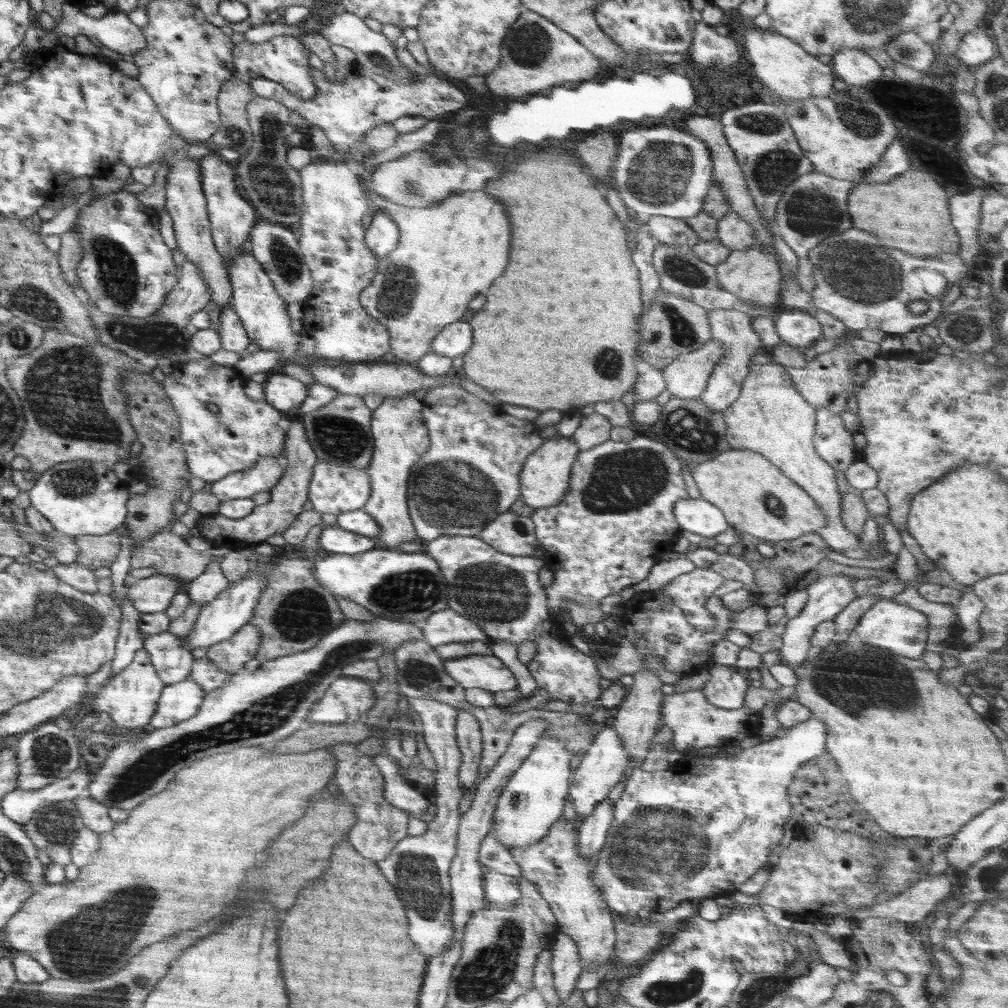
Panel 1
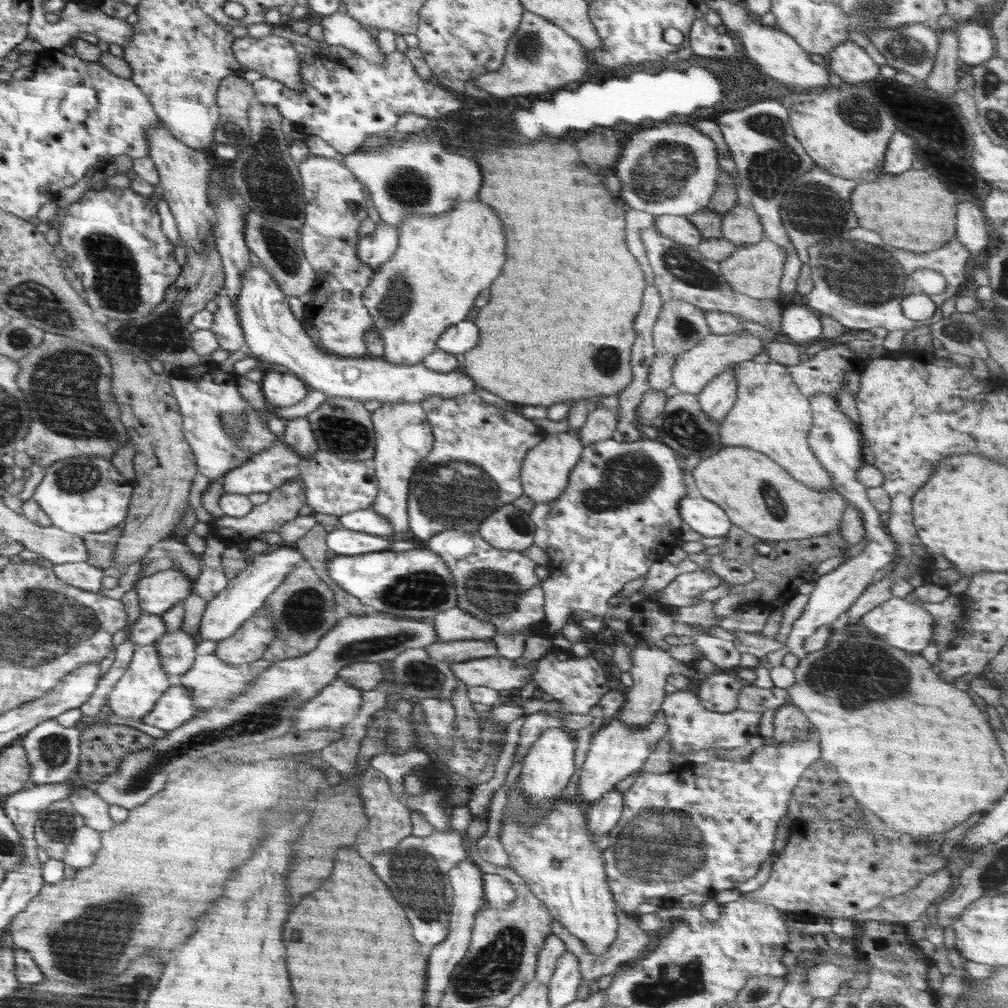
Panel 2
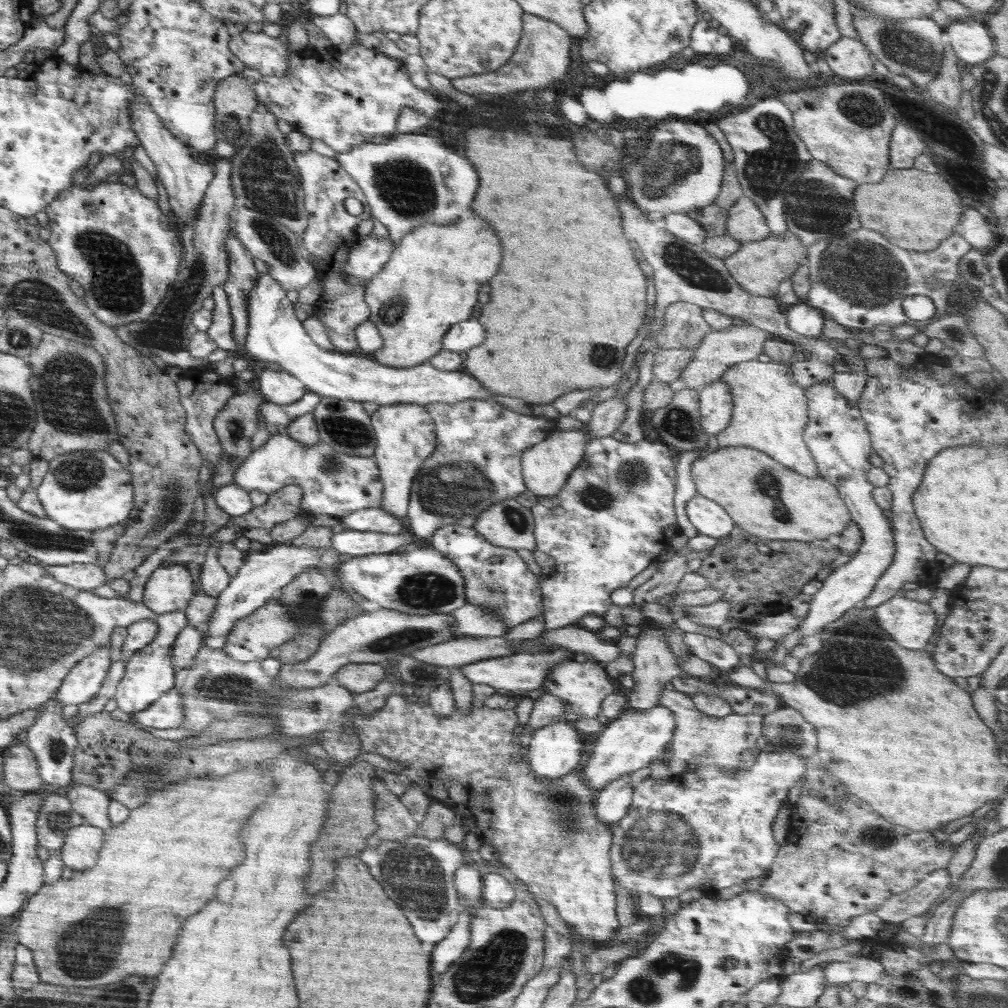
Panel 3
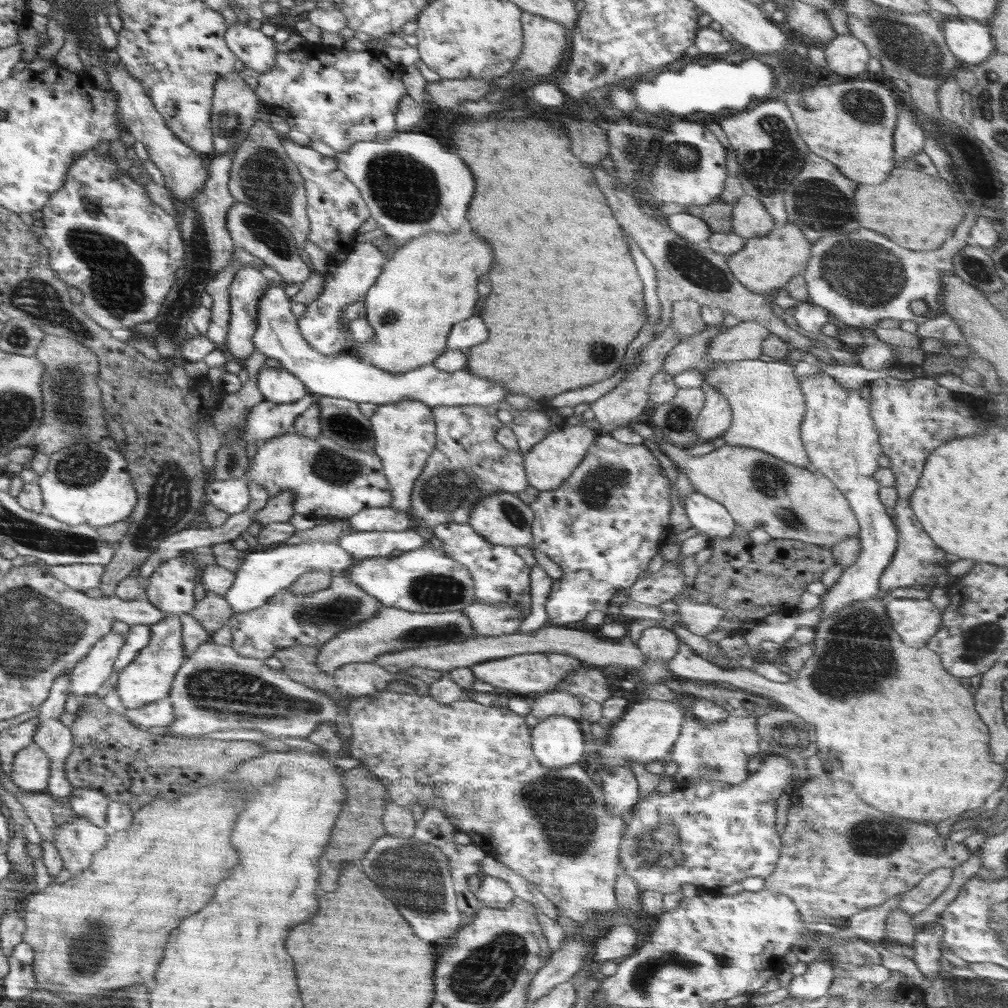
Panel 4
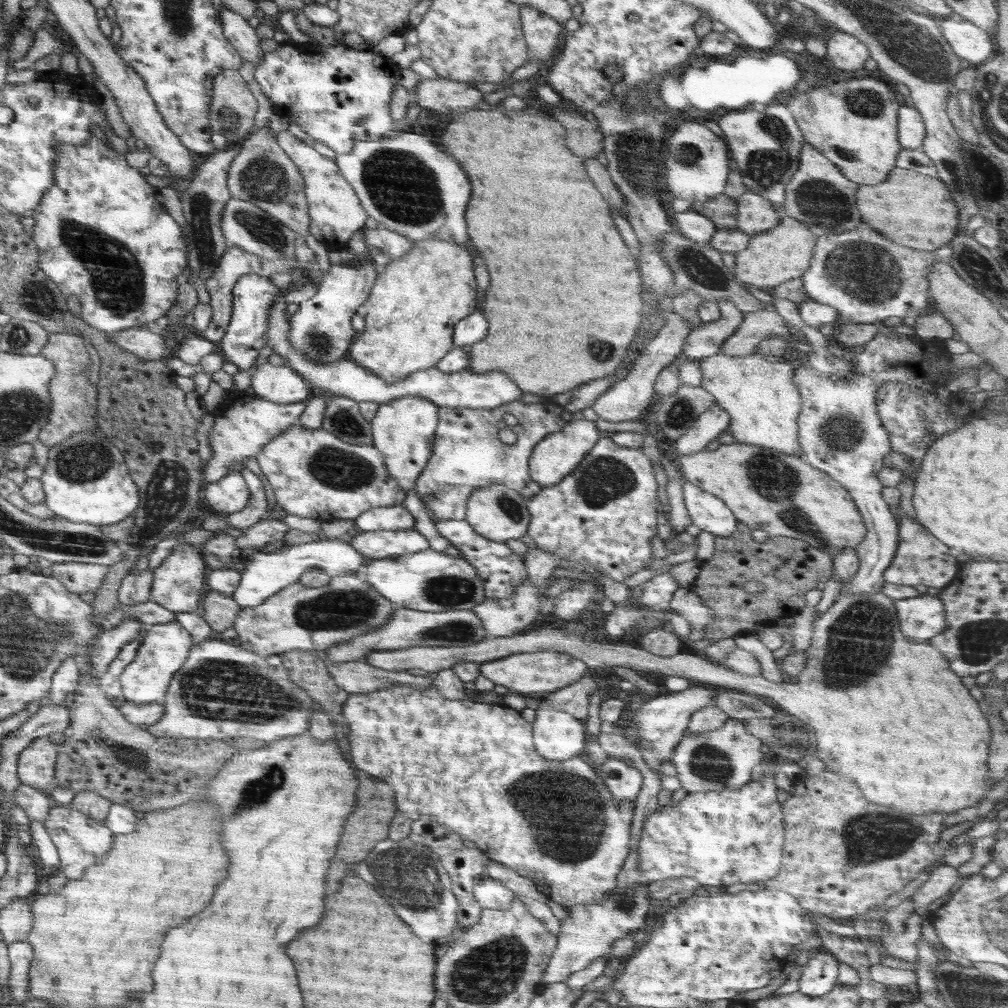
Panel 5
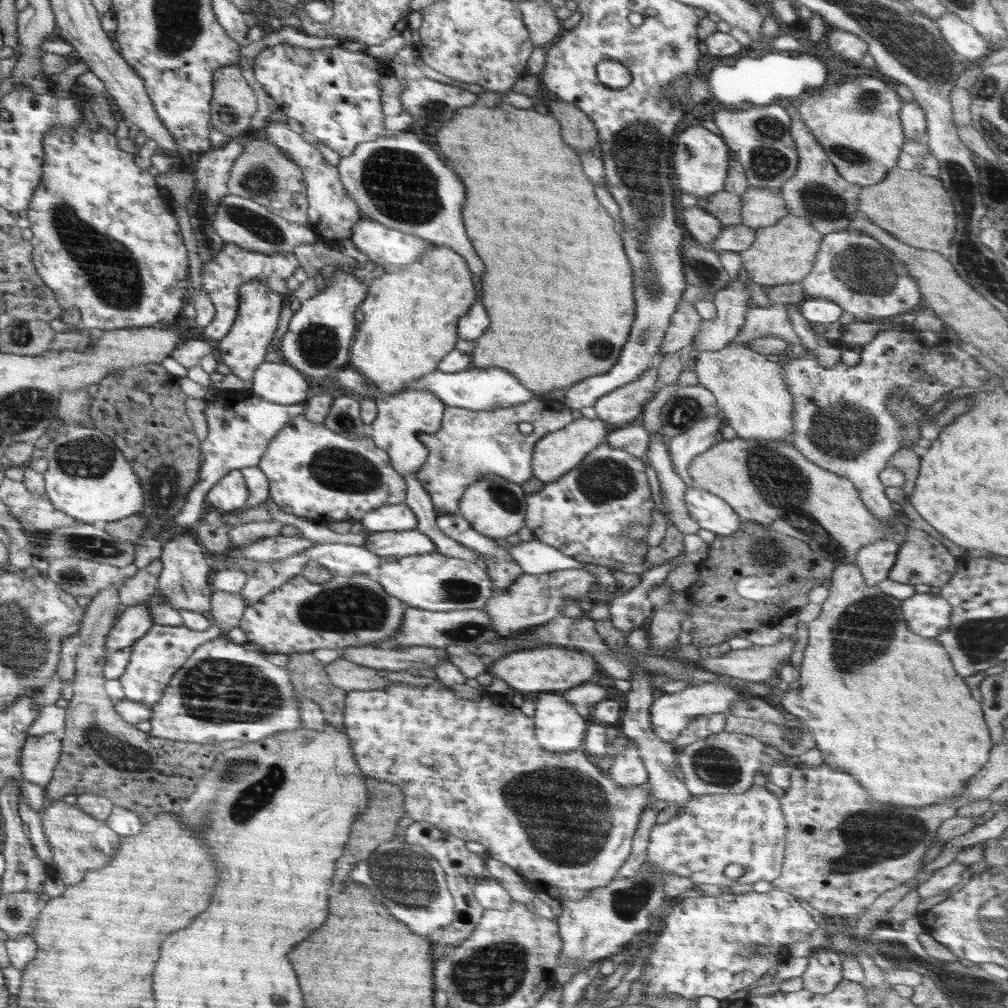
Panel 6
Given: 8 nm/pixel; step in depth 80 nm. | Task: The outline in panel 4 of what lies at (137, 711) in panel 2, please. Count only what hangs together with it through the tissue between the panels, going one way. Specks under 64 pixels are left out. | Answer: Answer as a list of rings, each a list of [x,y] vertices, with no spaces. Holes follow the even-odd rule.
[[[168,614],[159,623],[151,625],[151,631],[149,643],[118,675],[116,689],[123,704],[122,708],[140,708],[169,696],[175,675],[186,661],[183,617]]]

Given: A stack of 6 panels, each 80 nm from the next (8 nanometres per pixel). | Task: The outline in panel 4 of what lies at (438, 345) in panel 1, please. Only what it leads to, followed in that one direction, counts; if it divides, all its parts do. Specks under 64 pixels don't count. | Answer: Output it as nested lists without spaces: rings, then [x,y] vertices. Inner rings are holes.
[[[472,315],[468,320],[461,320],[450,330],[446,339],[447,350],[462,350],[482,344],[488,338],[488,330],[480,316]]]

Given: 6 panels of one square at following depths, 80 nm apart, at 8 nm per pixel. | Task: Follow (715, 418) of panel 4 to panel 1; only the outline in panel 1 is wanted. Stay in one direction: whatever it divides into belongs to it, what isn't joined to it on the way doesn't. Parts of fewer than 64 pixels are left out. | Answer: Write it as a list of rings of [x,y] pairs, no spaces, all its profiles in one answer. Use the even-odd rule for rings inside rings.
[[[716,309],[707,311],[707,317],[712,339],[720,342],[720,348],[724,348],[724,357],[712,370],[707,388],[699,398],[711,410],[723,412],[739,398],[743,380],[752,366],[751,358],[759,354],[764,344],[752,328],[752,316],[746,312]]]

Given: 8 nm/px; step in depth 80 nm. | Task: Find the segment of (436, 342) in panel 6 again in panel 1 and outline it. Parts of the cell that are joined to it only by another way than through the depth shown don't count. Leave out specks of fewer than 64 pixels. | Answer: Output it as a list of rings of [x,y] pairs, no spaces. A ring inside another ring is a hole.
[[[370,186],[370,190],[366,190],[366,192],[370,192],[370,199],[374,201],[382,210],[386,210],[388,212],[388,215],[391,217],[391,219],[398,225],[399,228],[399,241],[397,244],[397,247],[393,249],[392,252],[388,252],[386,255],[384,255],[382,258],[378,259],[378,264],[376,267],[377,273],[374,275],[374,278],[372,279],[372,282],[364,288],[364,290],[360,293],[359,301],[362,305],[362,308],[370,315],[372,318],[375,318],[380,322],[380,324],[384,325],[386,329],[388,329],[388,333],[390,333],[390,354],[394,355],[396,359],[398,359],[398,362],[401,363],[408,363],[408,364],[417,364],[420,359],[422,359],[426,354],[430,353],[430,345],[432,345],[432,341],[436,339],[436,336],[444,327],[446,327],[448,324],[453,324],[456,321],[460,321],[464,314],[466,314],[466,308],[468,308],[468,302],[476,296],[476,294],[480,294],[484,288],[490,288],[490,284],[498,278],[498,276],[502,276],[502,272],[504,272],[504,268],[506,268],[506,264],[508,264],[508,252],[510,252],[510,222],[508,222],[508,218],[506,218],[506,214],[504,214],[504,208],[500,206],[500,202],[496,202],[496,200],[492,200],[490,196],[486,196],[486,192],[484,190],[474,190],[474,192],[460,192],[460,194],[456,194],[456,192],[453,192],[446,200],[441,200],[440,204],[433,204],[432,206],[429,206],[428,208],[408,208],[407,206],[400,206],[399,204],[394,204],[393,202],[388,202],[385,198],[381,198],[381,196],[378,196],[375,192],[373,192],[373,189]]]

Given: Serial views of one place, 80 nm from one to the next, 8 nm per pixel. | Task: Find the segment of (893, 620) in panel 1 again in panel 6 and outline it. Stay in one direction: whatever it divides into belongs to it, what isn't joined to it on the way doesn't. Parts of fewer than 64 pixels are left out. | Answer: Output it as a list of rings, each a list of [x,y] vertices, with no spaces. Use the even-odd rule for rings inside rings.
[[[936,590],[930,593],[916,593],[901,601],[904,621],[910,632],[931,639],[949,627],[951,604]]]

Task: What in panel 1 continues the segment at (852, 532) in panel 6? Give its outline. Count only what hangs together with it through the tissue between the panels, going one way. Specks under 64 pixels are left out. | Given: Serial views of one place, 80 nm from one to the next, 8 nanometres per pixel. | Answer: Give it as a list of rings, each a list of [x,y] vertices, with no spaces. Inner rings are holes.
[[[727,450],[714,460],[693,466],[692,476],[701,497],[720,508],[730,527],[767,542],[816,533],[827,523],[821,506],[799,484],[756,452]]]

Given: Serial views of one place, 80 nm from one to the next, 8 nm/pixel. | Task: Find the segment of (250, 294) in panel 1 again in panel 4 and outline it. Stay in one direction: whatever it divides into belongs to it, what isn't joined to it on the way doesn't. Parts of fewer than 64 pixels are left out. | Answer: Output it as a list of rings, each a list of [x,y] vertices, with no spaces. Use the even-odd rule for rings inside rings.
[[[271,282],[268,283],[267,291],[263,294],[258,305],[256,333],[254,333],[254,339],[252,339],[254,352],[260,352],[260,354],[264,354],[264,357],[280,362],[282,369],[294,374],[312,393],[321,396],[330,396],[332,398],[346,399],[358,404],[370,402],[379,406],[398,403],[404,400],[416,400],[422,402],[422,404],[426,404],[430,408],[463,405],[479,405],[490,408],[494,404],[503,403],[509,394],[504,386],[500,386],[500,383],[493,383],[484,377],[471,374],[466,369],[442,371],[435,368],[431,363],[410,372],[394,374],[364,363],[359,356],[353,356],[351,350],[339,353],[338,355],[324,356],[312,349],[304,341],[304,337],[300,335],[300,329],[298,329],[297,317],[290,311],[290,306],[291,298],[285,293],[285,287],[282,284],[273,285]]]

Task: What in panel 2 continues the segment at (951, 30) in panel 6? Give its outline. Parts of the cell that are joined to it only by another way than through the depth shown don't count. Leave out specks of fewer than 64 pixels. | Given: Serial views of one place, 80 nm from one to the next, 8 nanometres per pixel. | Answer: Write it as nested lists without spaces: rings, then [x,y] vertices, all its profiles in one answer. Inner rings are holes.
[[[975,21],[963,22],[953,28],[959,40],[959,60],[974,66],[996,56],[994,38],[989,29],[982,28]]]

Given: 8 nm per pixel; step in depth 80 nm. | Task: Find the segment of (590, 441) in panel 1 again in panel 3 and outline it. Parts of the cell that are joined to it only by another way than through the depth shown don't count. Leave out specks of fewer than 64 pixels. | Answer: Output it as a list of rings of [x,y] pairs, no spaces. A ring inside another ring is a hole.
[[[626,395],[614,396],[592,405],[592,419],[584,428],[588,440],[612,436],[612,433],[624,422],[626,413]]]

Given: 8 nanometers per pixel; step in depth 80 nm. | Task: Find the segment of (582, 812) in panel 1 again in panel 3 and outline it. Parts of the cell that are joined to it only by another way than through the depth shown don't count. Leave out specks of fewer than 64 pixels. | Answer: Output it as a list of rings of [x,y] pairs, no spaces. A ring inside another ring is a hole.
[[[663,704],[643,711],[626,709],[617,719],[606,724],[599,739],[587,748],[589,759],[581,766],[584,782],[596,793],[611,780],[649,766],[652,760],[670,747],[676,722],[675,714]]]

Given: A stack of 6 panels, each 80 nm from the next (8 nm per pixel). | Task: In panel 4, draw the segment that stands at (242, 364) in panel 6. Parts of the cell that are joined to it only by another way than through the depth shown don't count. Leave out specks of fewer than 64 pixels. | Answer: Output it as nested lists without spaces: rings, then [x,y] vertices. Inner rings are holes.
[[[243,266],[234,276],[233,283],[229,286],[231,302],[231,319],[226,338],[223,344],[224,352],[227,352],[230,359],[239,360],[241,363],[246,361],[254,353],[254,333],[256,333],[257,310],[260,299],[267,291],[268,282],[259,269],[251,266]]]

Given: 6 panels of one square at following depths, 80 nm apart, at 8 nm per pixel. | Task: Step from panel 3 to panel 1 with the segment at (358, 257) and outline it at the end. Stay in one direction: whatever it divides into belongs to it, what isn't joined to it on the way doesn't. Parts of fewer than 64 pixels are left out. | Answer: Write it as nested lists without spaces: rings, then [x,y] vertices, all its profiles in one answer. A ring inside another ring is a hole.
[[[378,210],[373,216],[372,223],[365,230],[364,242],[380,259],[397,247],[399,241],[398,225],[391,219],[386,211]]]

